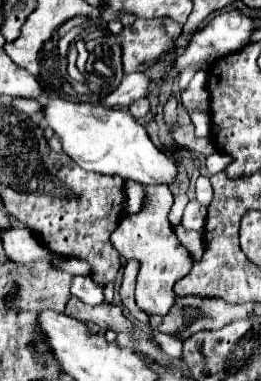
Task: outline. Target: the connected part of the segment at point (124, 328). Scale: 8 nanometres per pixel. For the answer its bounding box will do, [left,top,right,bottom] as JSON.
[64,298,134,348]

